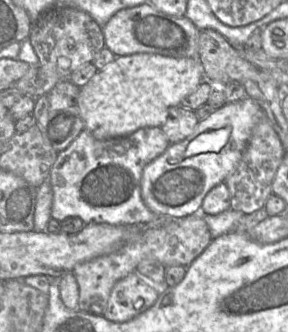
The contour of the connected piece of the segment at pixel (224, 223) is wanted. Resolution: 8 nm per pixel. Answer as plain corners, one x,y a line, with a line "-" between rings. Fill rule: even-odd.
264,207
251,214
245,214
242,211
230,208
219,214
203,215
213,239
231,231
248,231
267,217
269,215

